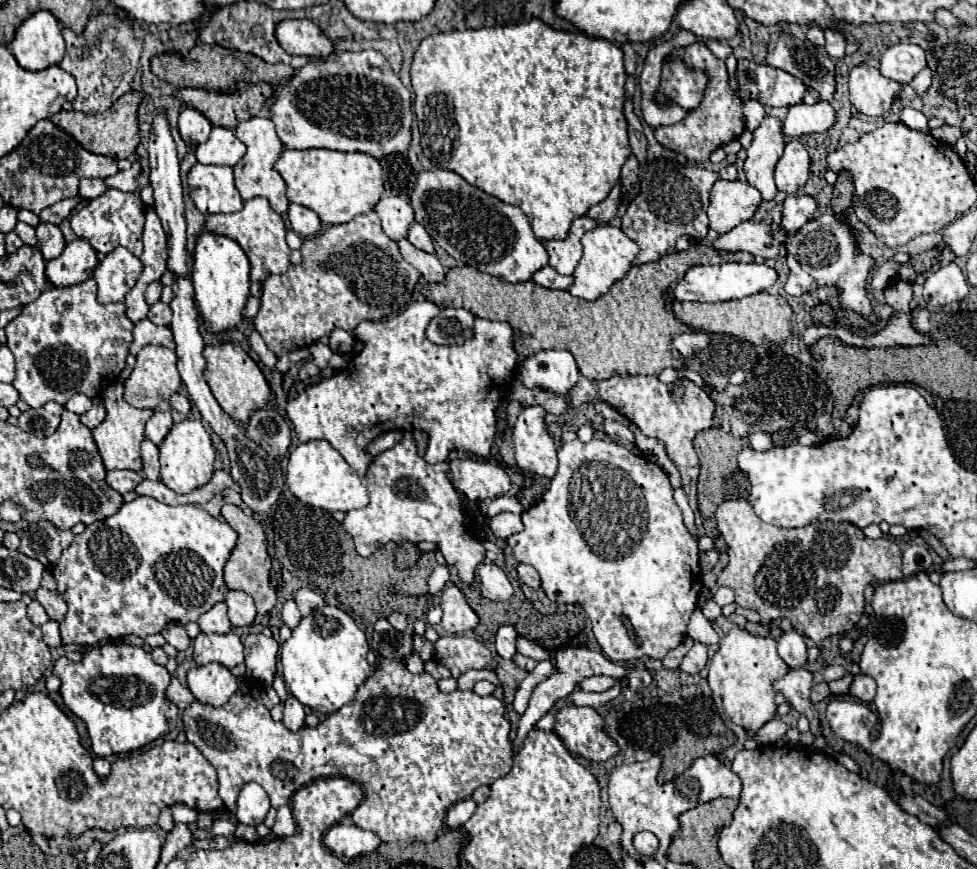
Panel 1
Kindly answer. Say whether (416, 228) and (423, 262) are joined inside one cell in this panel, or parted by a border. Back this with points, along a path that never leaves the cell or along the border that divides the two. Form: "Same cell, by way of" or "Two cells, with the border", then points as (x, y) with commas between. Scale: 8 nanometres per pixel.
Two cells, with the border (406, 238), (409, 240), (409, 243), (412, 243), (415, 247), (417, 247), (417, 249), (421, 249), (421, 251), (425, 251), (425, 253), (435, 254)

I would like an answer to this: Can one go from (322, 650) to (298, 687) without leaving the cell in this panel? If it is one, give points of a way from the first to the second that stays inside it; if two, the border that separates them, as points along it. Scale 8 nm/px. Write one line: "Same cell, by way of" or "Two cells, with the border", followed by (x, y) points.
Same cell, by way of (303, 686)

